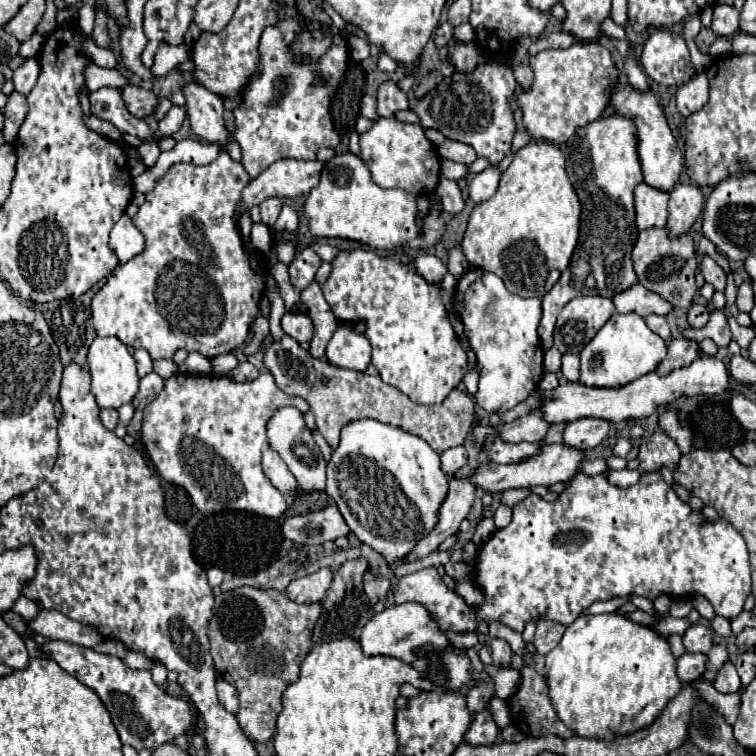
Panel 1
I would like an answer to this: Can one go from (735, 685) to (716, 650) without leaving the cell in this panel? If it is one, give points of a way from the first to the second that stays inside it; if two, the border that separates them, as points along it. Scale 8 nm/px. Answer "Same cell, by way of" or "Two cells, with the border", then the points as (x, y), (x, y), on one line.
Two cells, with the border (712, 682), (714, 682), (715, 677), (719, 672), (719, 669), (729, 660)

